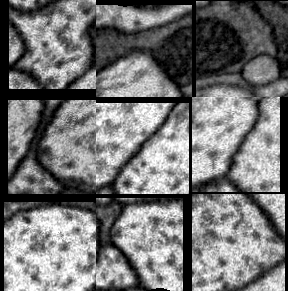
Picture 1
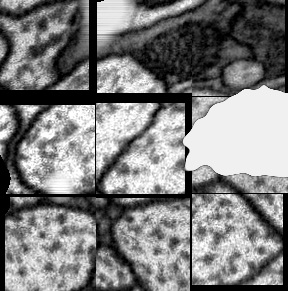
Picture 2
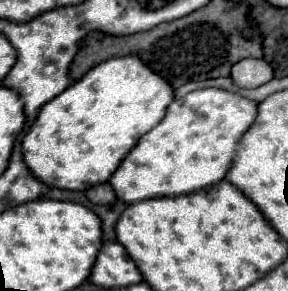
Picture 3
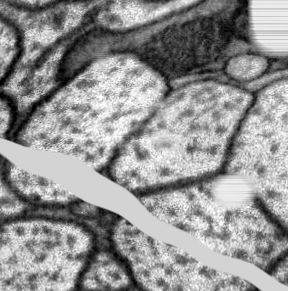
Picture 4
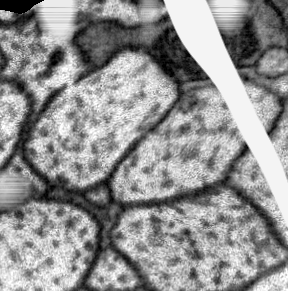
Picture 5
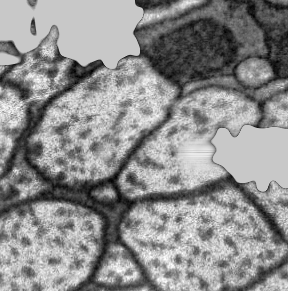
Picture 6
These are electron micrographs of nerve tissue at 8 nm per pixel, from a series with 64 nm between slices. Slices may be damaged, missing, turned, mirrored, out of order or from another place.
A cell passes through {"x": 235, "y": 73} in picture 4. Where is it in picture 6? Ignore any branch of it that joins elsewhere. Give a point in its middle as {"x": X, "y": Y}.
{"x": 254, "y": 72}

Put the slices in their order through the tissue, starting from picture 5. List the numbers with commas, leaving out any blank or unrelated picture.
5, 1, 6, 3, 2, 4

